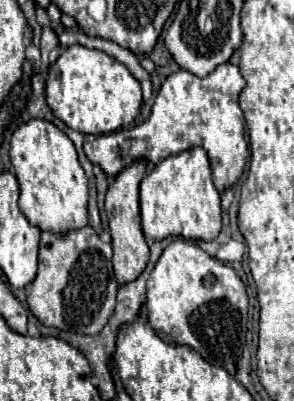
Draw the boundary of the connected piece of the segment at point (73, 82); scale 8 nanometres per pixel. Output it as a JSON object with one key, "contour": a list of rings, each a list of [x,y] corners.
{"contour":[[[70,46],[54,62],[46,80],[46,102],[56,118],[82,134],[108,134],[134,122],[142,106],[138,80],[116,58],[102,50]]]}

